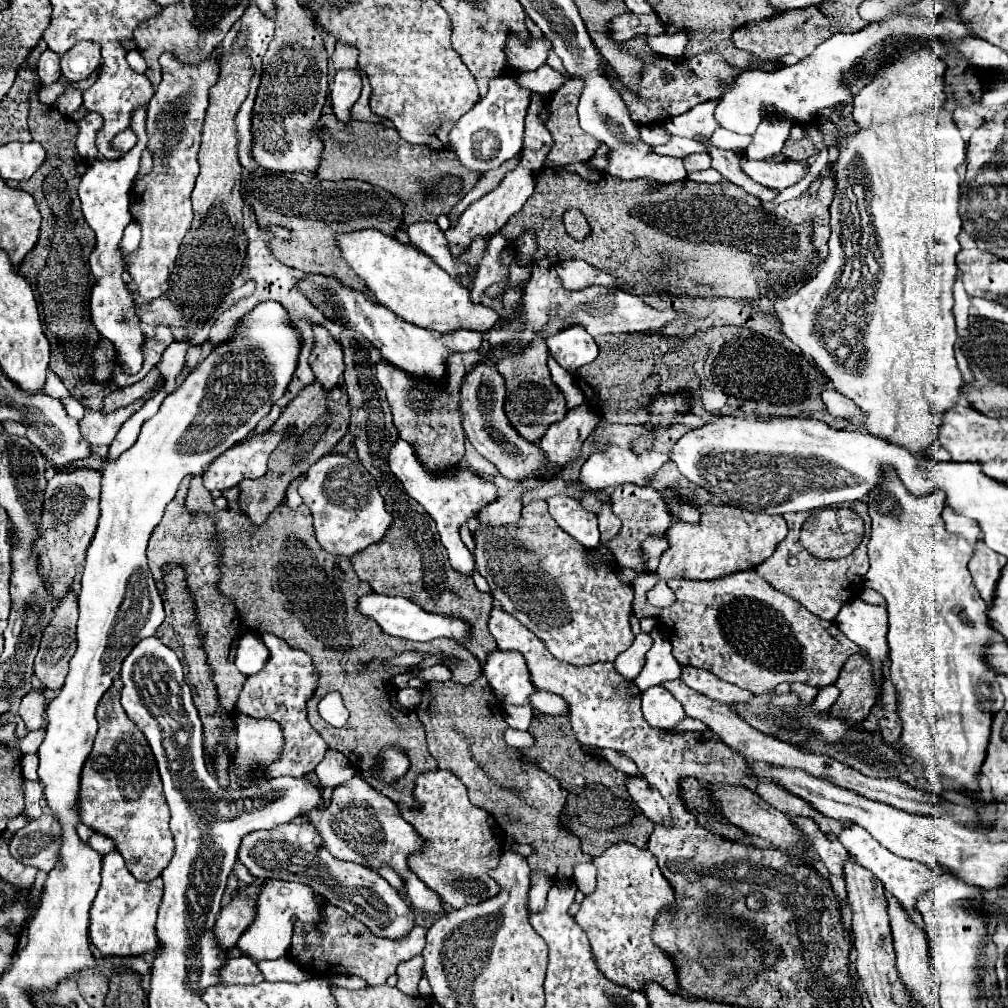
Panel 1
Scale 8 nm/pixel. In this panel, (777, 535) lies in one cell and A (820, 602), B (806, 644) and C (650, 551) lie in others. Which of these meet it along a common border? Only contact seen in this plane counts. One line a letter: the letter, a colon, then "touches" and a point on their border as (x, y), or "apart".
A: touches (778, 543)
B: touches (686, 578)
C: touches (662, 553)

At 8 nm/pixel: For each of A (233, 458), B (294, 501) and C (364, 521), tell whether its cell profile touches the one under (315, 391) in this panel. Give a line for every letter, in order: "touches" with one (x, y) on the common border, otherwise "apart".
A: touches (267, 465)
B: touches (290, 483)
C: touches (316, 461)

